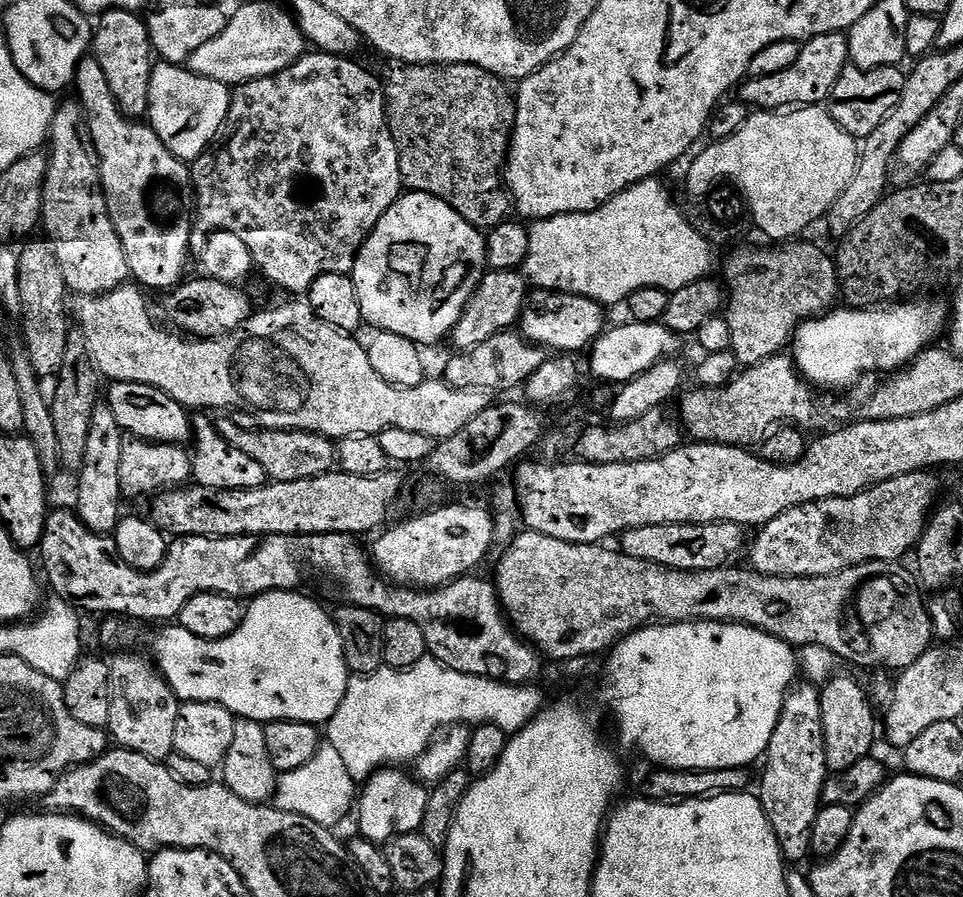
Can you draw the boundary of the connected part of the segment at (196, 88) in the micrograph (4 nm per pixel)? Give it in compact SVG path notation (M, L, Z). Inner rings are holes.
M160 62L152 69L147 123L179 160L191 162L206 151L224 127L232 92L229 85L202 78L186 66Z

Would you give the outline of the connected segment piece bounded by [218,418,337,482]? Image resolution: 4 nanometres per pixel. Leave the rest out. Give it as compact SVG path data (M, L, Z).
M232 418L219 421L218 427L222 438L226 438L234 450L242 450L246 458L254 458L254 462L262 466L269 481L294 482L302 478L314 478L337 467L336 444L316 432L283 432L277 428L252 431L236 426Z

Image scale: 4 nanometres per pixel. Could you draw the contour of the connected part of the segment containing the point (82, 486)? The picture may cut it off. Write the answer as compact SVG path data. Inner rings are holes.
M106 402L96 405L94 418L90 418L90 435L86 441L86 458L82 462L76 484L76 505L74 511L90 530L101 534L115 533L122 515L120 500L124 496L122 478L118 469L122 466L122 446L126 433L118 426L114 410Z

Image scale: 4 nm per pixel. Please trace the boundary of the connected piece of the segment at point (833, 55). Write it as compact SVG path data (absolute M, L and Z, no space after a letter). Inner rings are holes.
M844 32L816 36L800 49L798 62L779 74L766 74L745 79L739 85L738 99L752 110L791 110L801 106L820 106L831 97L834 86L848 67L848 37Z

